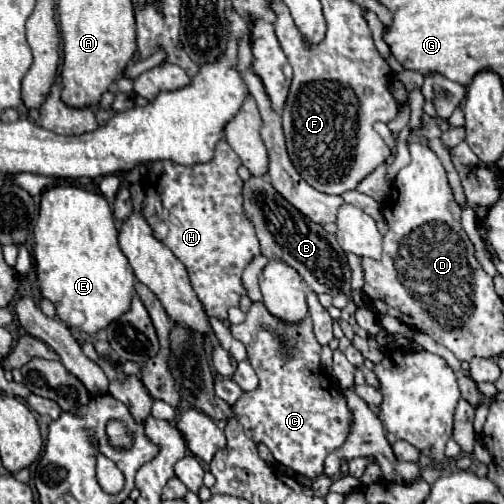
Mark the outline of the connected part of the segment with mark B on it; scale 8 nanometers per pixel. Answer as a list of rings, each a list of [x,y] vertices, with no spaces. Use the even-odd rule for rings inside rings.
[[[252,176],[248,182],[244,182],[244,208],[246,216],[250,216],[254,222],[262,254],[268,260],[286,262],[292,266],[316,294],[352,294],[346,252],[342,252],[334,234],[328,234],[320,224],[306,220],[306,216],[302,216],[290,202],[278,196],[266,178]]]

